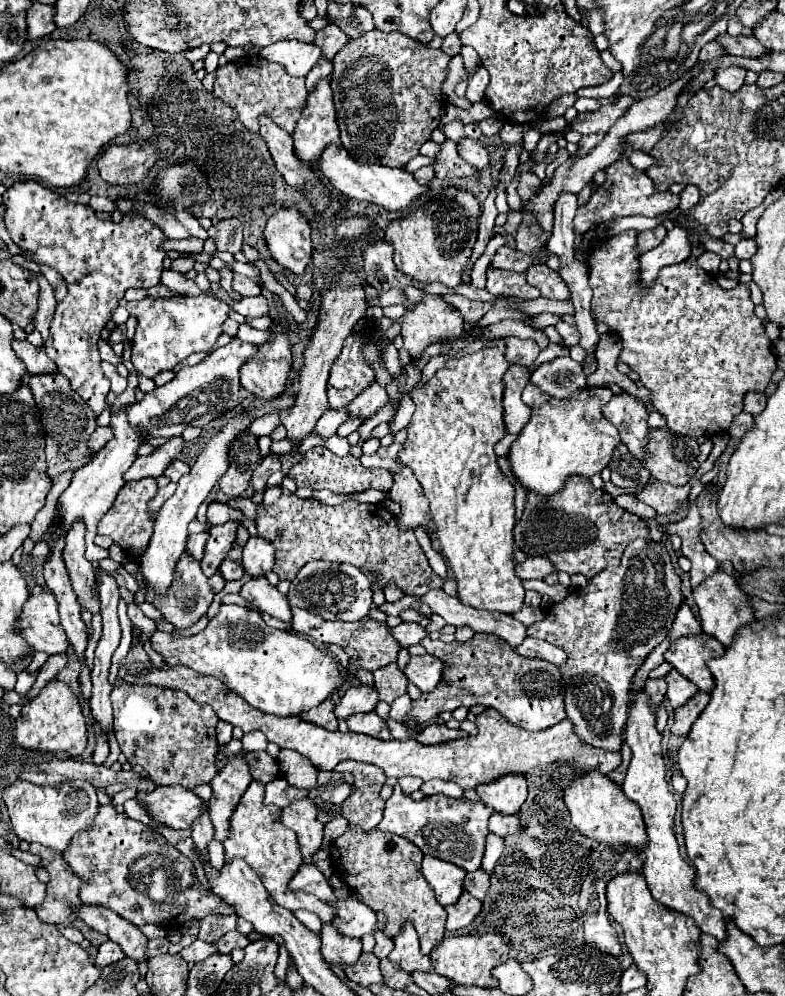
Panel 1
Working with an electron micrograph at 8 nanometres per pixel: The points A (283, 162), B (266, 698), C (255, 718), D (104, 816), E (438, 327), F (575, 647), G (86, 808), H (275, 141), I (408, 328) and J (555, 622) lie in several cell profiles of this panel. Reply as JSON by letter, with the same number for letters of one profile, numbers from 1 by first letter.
{"A":1,"B":2,"C":3,"D":4,"E":5,"F":6,"G":7,"H":1,"I":5,"J":6}

